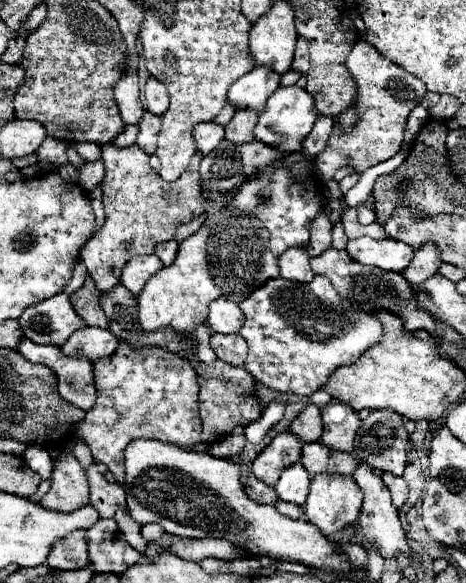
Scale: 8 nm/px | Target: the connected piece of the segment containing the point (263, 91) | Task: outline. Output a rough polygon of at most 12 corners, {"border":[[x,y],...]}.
{"border":[[256,66],[228,90],[236,110],[262,114],[280,86],[268,66]]}

